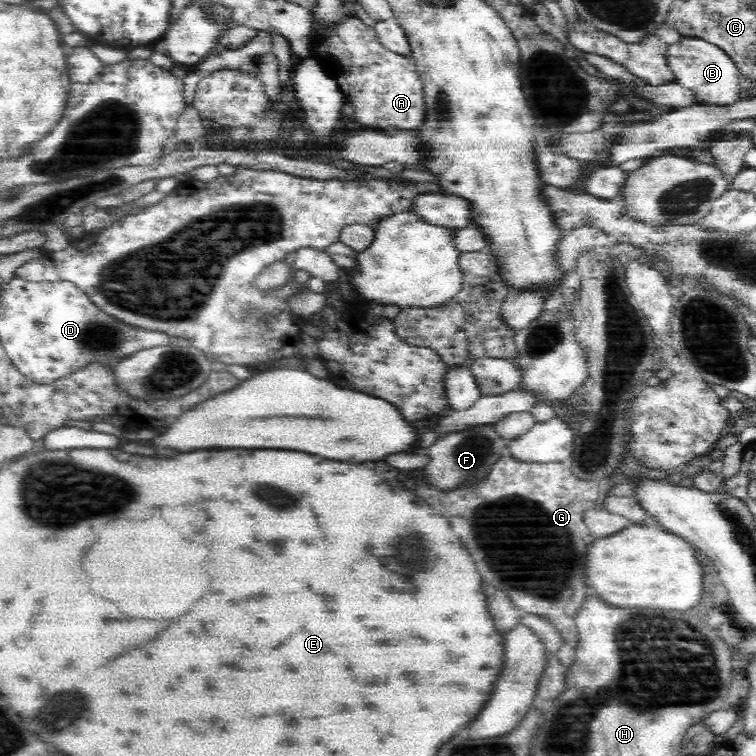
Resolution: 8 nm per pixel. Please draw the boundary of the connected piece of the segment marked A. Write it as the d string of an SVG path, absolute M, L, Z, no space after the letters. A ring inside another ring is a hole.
M354 14L325 31L316 19L313 26L315 49L310 49L310 58L338 82L342 95L351 102L351 124L379 130L396 126L407 131L422 126L426 116L425 93L421 76L411 56L400 56L388 50L378 40L375 28L364 24Z

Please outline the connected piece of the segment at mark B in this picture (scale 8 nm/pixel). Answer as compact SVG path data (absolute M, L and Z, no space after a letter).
M683 36L680 42L668 45L666 60L670 70L674 73L677 84L688 88L696 97L701 98L712 105L732 105L740 100L740 77L741 72L722 48L706 42L702 37Z

